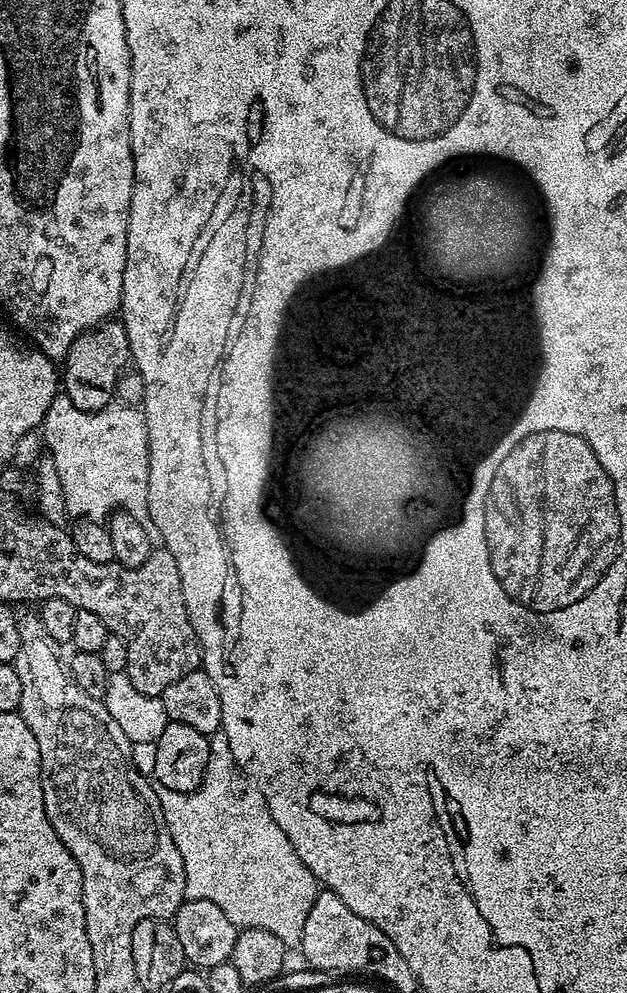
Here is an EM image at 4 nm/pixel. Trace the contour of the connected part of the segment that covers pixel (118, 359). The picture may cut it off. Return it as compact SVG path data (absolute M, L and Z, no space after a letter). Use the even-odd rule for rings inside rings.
M119 319L106 320L97 328L83 332L72 343L62 361L62 392L78 406L78 410L97 412L117 399L116 387L120 384L120 371L129 367L130 338Z

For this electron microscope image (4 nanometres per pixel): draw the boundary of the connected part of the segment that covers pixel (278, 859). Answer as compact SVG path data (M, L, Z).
M224 731L213 732L208 745L210 758L206 762L206 774L196 791L171 792L162 786L162 782L152 780L152 789L154 794L158 794L166 826L170 826L170 838L174 838L178 854L182 854L182 866L186 870L185 897L214 902L214 906L220 907L222 914L226 914L237 929L270 930L270 934L278 934L278 938L282 938L285 946L299 945L310 906L314 906L316 901L318 882L314 874L310 874L306 862L298 858L298 850L290 846L290 838L282 834L282 826L274 822L274 814L270 814L270 806L266 806L262 790L258 790L256 783L240 769L238 762L234 762Z

